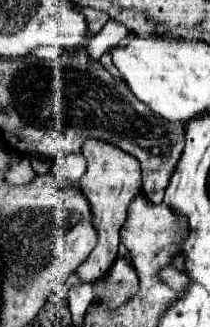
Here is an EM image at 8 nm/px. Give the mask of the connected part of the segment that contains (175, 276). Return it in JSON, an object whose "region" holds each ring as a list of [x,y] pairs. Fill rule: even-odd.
{"region":[[[165,267],[165,273],[161,273],[161,279],[163,279],[169,287],[173,287],[179,297],[185,295],[185,291],[189,289],[189,283],[187,283],[189,279],[187,279],[187,275],[185,275],[183,271],[175,269],[175,267]]]}

